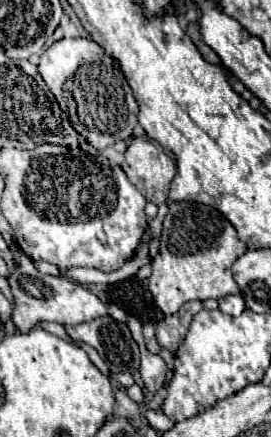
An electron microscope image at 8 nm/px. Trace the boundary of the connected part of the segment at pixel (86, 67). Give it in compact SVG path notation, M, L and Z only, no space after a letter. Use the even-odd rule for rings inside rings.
M62 39L48 47L38 63L38 73L68 115L76 133L94 149L106 149L120 139L132 137L138 105L120 65L92 39ZM126 123L126 125L124 125Z

